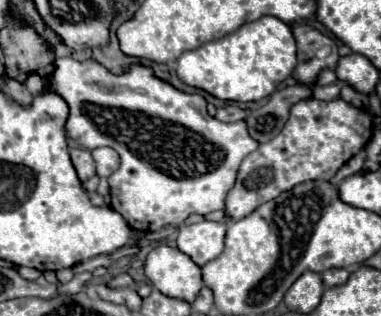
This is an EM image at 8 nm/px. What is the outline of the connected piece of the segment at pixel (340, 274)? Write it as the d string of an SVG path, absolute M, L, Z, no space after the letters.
M328 268L320 276L324 280L324 286L336 286L340 282L346 282L348 280L348 274L350 272L346 268Z

